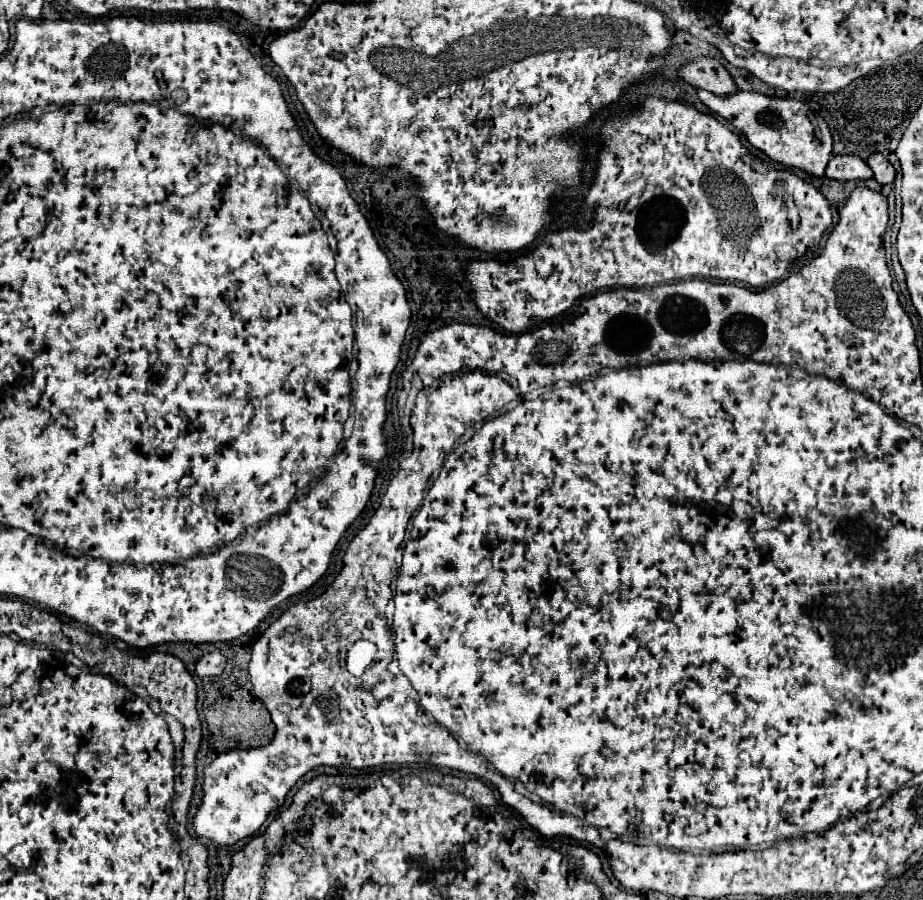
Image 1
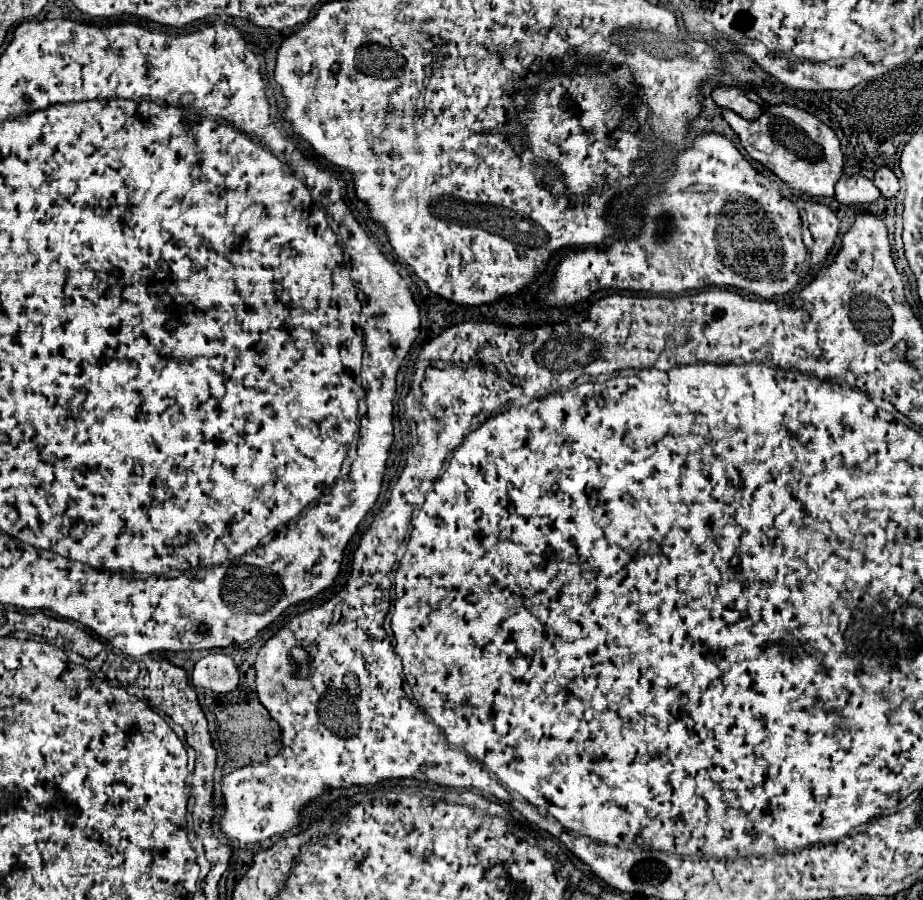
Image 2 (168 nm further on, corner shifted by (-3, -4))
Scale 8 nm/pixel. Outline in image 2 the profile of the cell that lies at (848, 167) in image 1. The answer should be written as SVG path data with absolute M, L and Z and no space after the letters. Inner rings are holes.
M842 176L836 184L836 200L846 206L864 206L880 198L880 190L864 176Z

